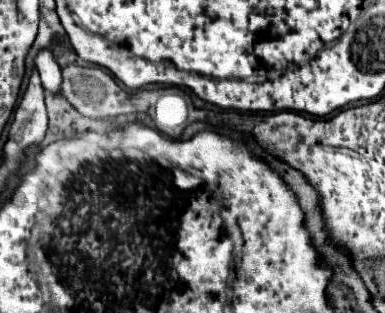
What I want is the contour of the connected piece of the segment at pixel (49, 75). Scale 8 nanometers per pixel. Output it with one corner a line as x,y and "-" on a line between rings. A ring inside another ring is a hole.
42,48
38,54
36,54
36,68
40,72
40,78
42,78
42,86
50,92
60,92
60,66
56,62
56,58
52,56
52,52
48,48

